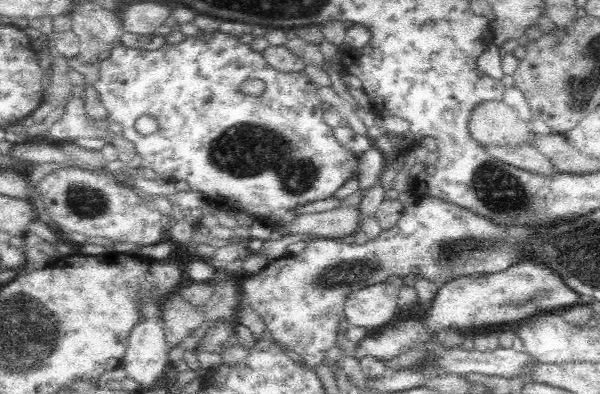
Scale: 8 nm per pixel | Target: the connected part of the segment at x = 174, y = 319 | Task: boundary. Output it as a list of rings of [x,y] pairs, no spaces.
[[[180,293],[174,294],[161,305],[160,317],[165,330],[166,343],[170,350],[175,349],[181,340],[190,335],[203,323],[203,309],[191,308],[180,298]]]

